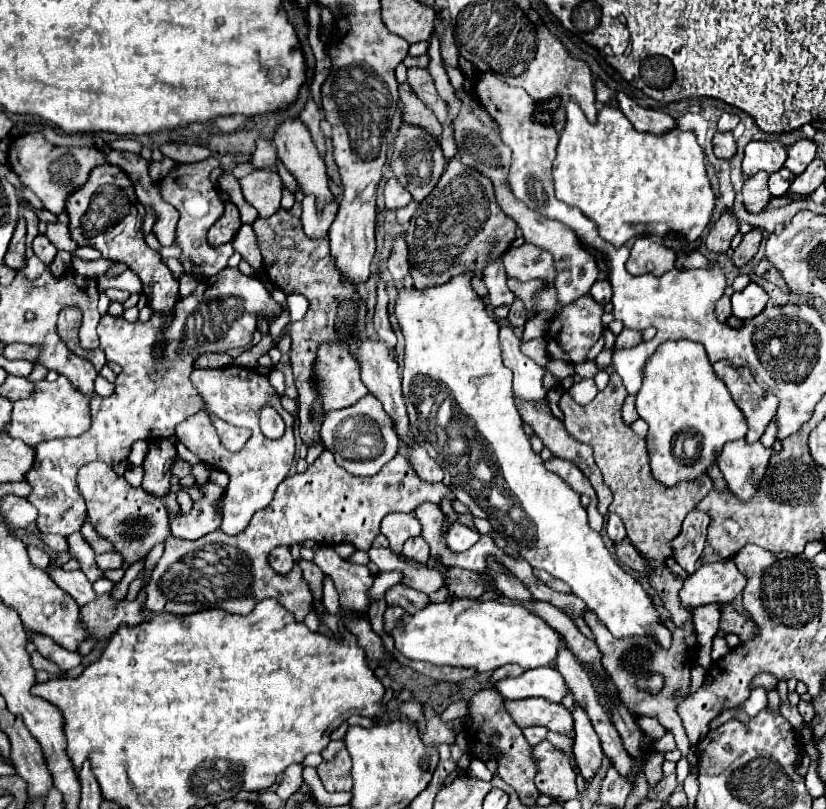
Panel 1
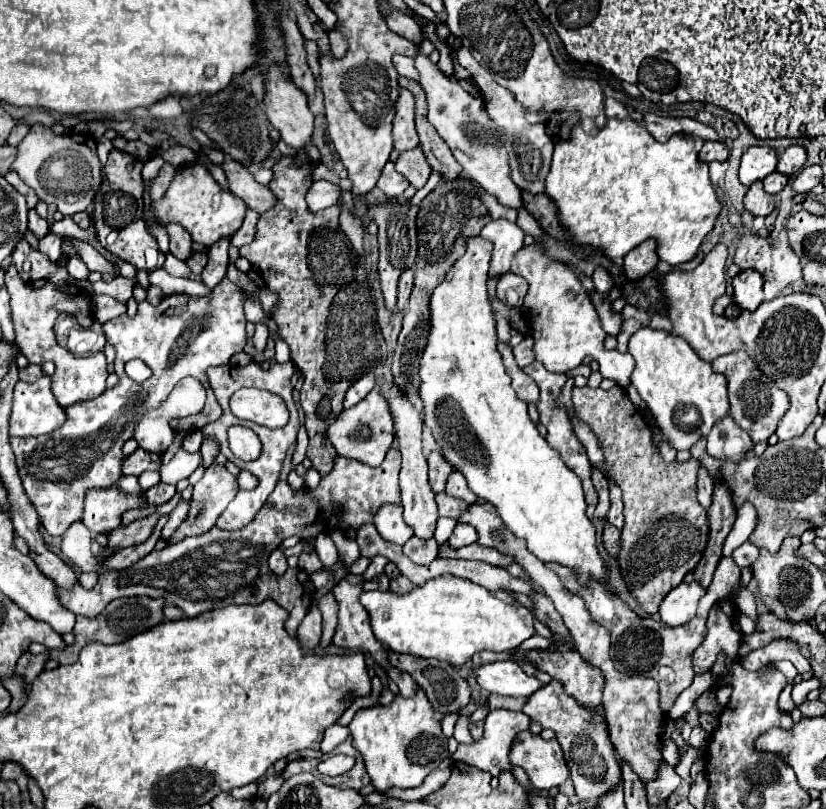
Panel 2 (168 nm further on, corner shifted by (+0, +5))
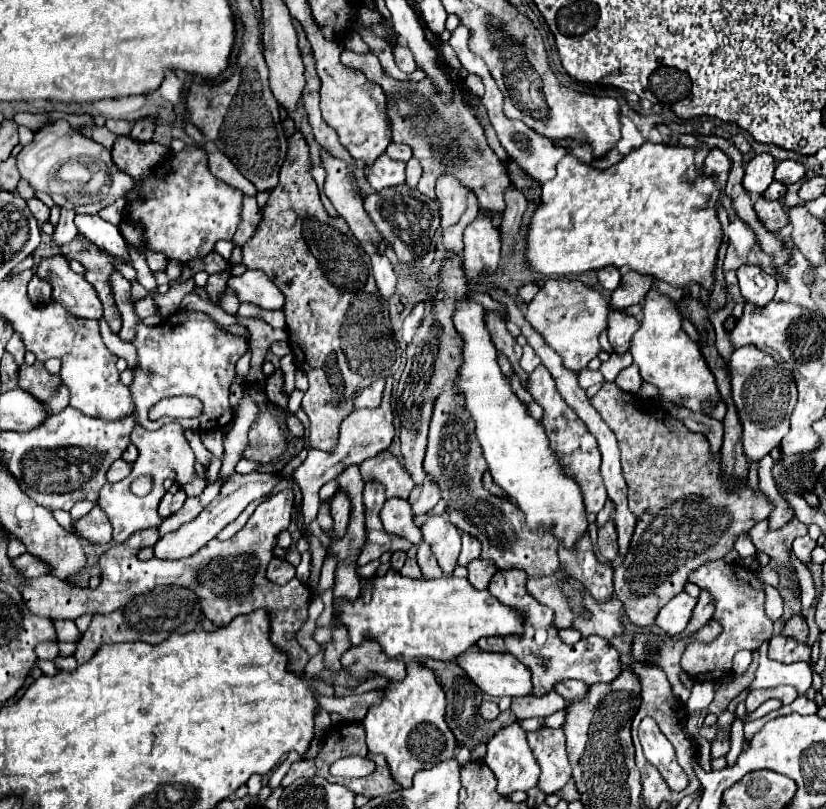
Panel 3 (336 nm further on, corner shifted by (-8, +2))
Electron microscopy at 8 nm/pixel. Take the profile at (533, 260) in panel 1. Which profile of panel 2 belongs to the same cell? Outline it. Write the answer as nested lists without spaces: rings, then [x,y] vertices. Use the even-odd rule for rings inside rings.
[[[537,244],[523,246],[517,256],[513,258],[511,266],[513,274],[519,274],[527,280],[529,292],[523,300],[523,314],[529,322],[531,336],[533,336],[533,352],[535,358],[543,362],[543,366],[551,372],[569,372],[577,368],[585,356],[591,356],[599,362],[601,374],[605,378],[617,380],[623,388],[631,384],[633,372],[633,356],[620,353],[617,350],[605,350],[603,340],[605,332],[597,322],[597,312],[589,302],[589,294],[583,288],[581,280],[575,272],[571,272],[565,264],[549,260]]]

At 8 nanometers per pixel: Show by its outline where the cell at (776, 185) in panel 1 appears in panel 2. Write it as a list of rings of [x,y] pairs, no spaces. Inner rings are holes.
[[[777,172],[769,174],[769,178],[763,180],[765,192],[769,192],[769,194],[779,194],[785,188],[785,184],[787,184],[787,176],[785,174],[777,174]]]

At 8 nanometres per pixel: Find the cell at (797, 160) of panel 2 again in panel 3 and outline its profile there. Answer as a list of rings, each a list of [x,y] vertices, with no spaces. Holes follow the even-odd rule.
[[[785,159],[777,165],[775,169],[775,179],[785,183],[785,185],[791,185],[791,183],[797,183],[799,179],[805,177],[805,167],[797,161],[791,161],[791,159]]]

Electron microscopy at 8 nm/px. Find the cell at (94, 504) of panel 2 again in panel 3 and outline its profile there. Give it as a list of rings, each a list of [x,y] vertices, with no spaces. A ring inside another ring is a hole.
[[[97,505],[87,513],[87,517],[83,517],[81,521],[75,521],[75,527],[77,527],[77,533],[89,543],[105,545],[111,541],[113,527],[109,525],[109,517],[105,517],[105,511]]]

